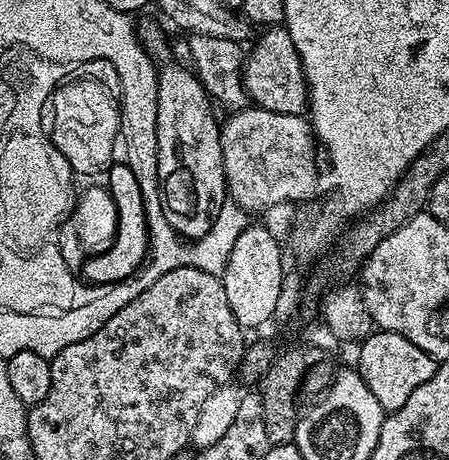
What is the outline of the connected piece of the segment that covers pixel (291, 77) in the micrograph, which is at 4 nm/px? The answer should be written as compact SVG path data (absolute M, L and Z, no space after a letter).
M271 26L260 32L263 33L260 34L259 41L257 36L243 61L242 80L250 103L277 114L304 115L309 108L307 79L303 73L303 63L297 54L297 46L293 46L293 38L289 38L289 30L285 26Z

